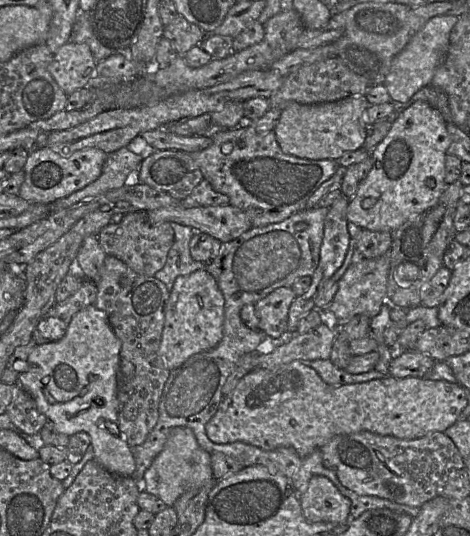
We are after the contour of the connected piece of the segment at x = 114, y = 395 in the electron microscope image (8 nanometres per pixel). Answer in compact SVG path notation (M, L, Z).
M95 304L88 305L72 316L61 339L34 347L26 360L27 369L18 375L17 384L33 397L39 411L60 433L68 436L81 431L88 433L94 450L93 460L100 466L112 474L131 477L136 469L133 451L118 428L121 343L106 312L98 309Z

